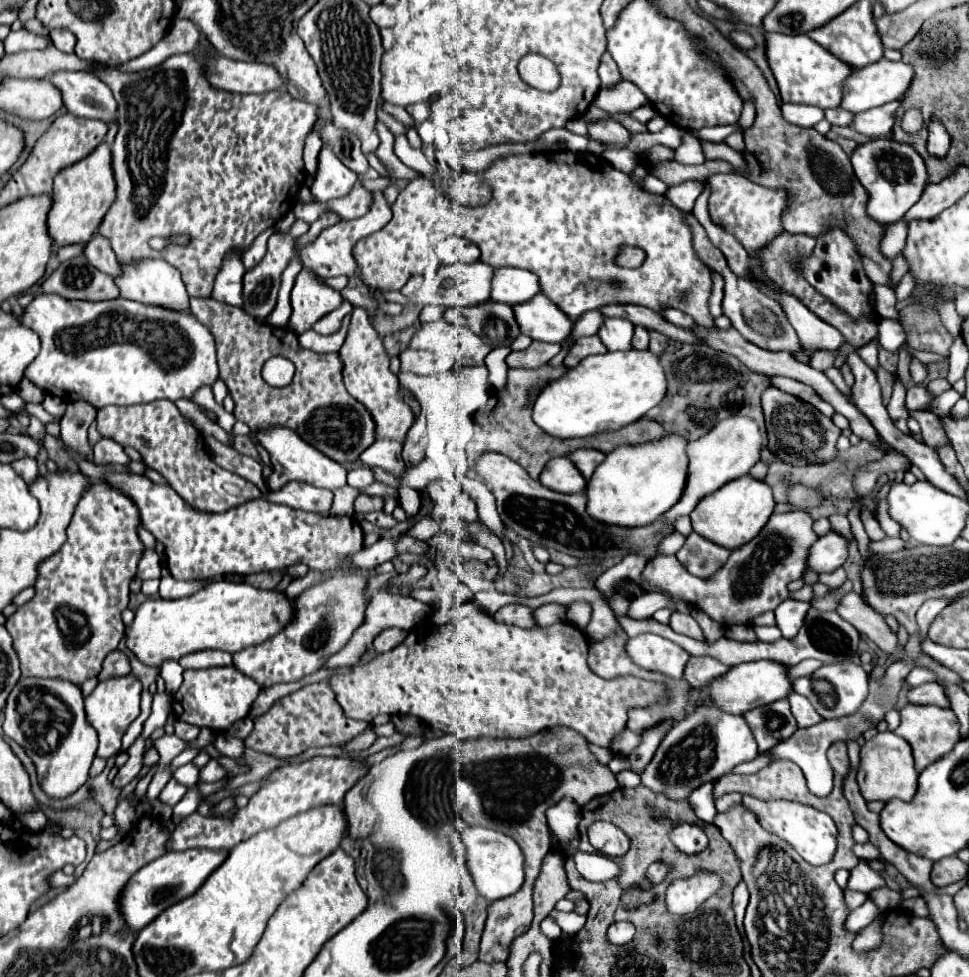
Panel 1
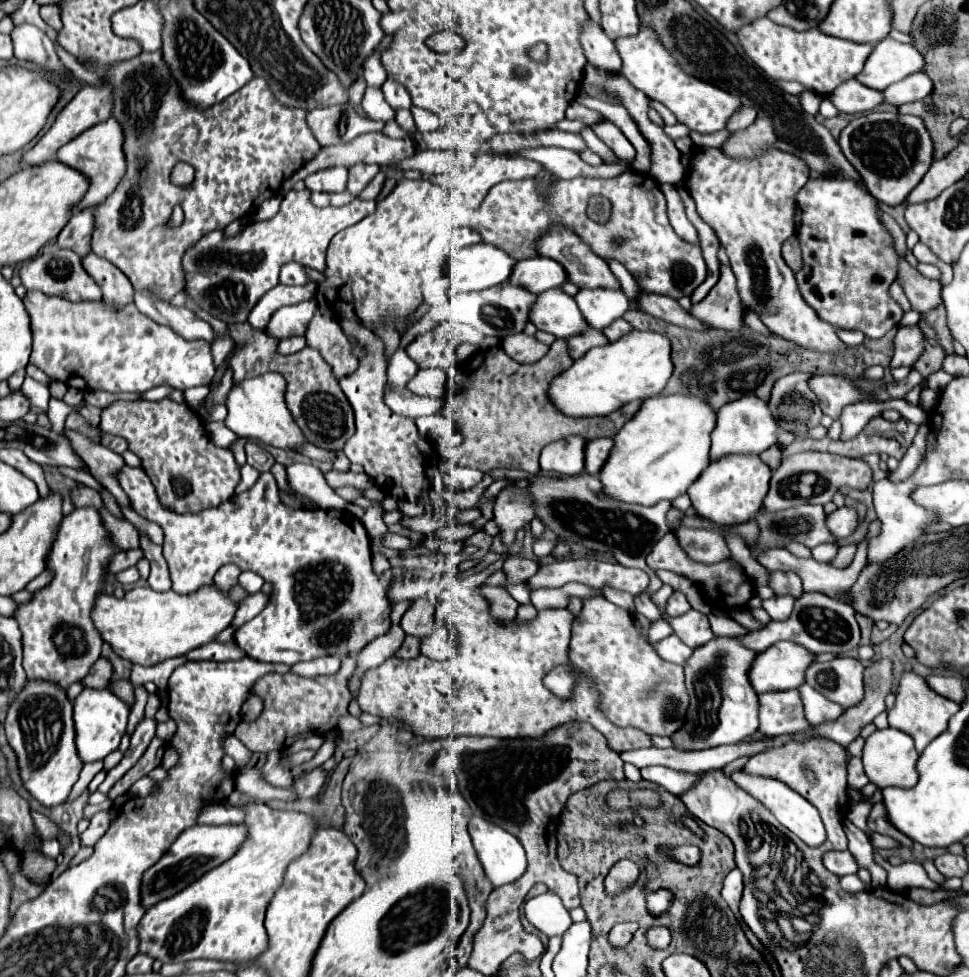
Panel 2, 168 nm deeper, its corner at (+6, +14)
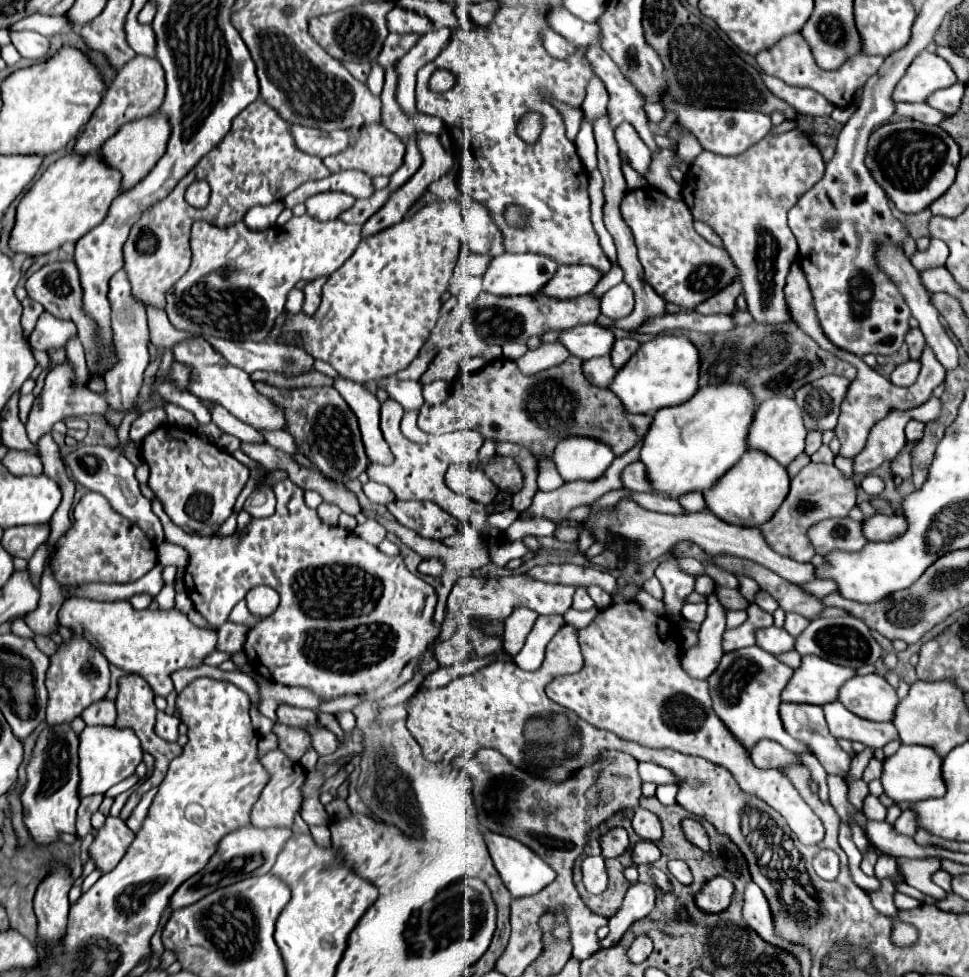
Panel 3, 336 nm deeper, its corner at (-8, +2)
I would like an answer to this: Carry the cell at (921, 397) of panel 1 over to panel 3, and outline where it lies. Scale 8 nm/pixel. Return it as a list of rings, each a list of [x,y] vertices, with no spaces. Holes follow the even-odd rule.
[[[908,360],[908,362],[900,364],[900,366],[896,366],[896,370],[890,376],[890,382],[894,386],[912,386],[916,382],[916,378],[918,378],[918,372],[920,372],[920,364]]]

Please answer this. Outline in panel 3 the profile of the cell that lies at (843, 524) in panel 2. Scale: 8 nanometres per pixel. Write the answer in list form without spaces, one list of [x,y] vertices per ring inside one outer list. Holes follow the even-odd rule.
[[[874,514],[862,522],[862,534],[868,542],[882,542],[892,540],[900,534],[904,534],[906,520],[904,516],[882,516]]]

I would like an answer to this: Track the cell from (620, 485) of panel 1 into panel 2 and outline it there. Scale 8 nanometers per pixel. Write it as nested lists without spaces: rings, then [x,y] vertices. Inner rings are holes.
[[[670,394],[644,400],[636,416],[632,416],[614,438],[614,448],[600,472],[604,492],[620,502],[652,506],[658,500],[674,500],[686,494],[688,486],[710,466],[710,432],[716,424],[716,410],[704,400],[690,394]]]

